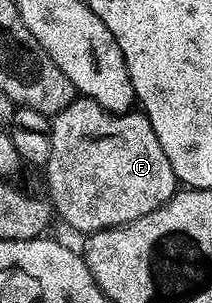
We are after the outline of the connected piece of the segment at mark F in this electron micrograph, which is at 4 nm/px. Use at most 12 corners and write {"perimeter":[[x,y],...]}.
{"perimeter":[[78,97],[43,164],[80,233],[147,217],[179,184],[144,111]]}

